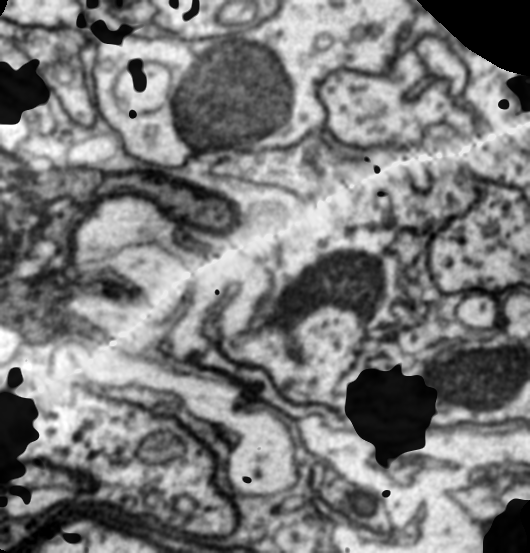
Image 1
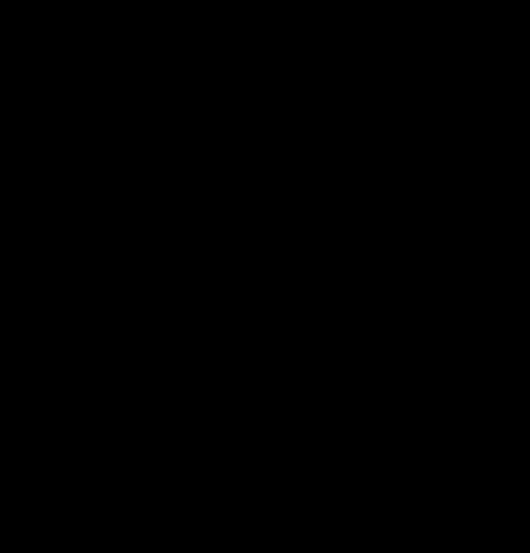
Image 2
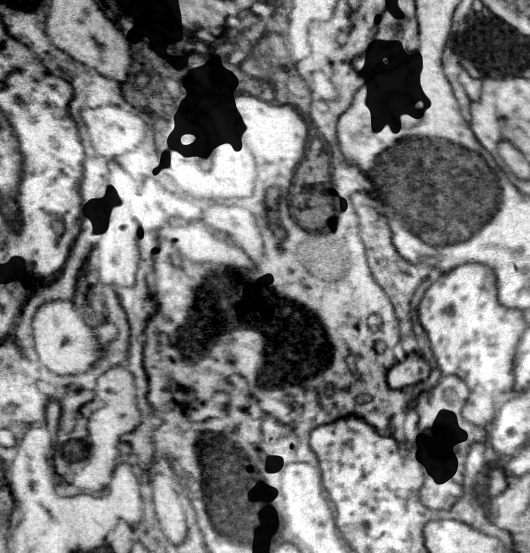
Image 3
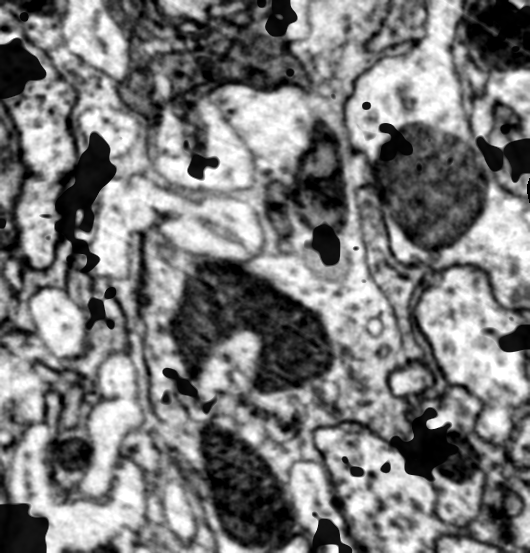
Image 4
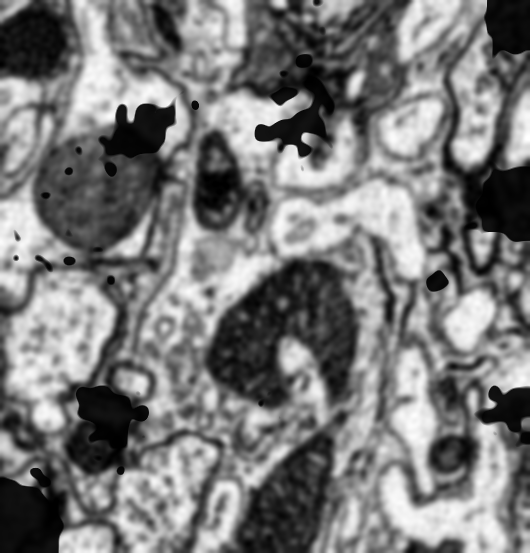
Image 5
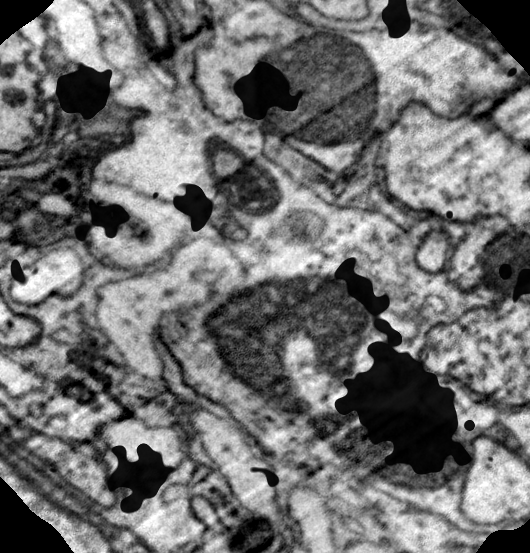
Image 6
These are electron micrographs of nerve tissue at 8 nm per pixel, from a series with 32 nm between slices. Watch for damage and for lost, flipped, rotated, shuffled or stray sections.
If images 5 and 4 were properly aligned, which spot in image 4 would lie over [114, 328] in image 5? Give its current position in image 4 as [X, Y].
[418, 326]

